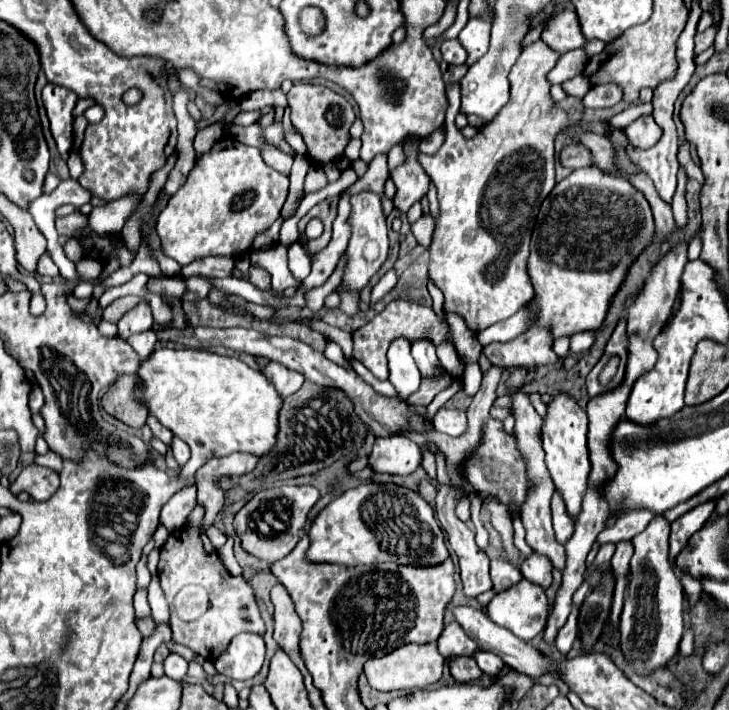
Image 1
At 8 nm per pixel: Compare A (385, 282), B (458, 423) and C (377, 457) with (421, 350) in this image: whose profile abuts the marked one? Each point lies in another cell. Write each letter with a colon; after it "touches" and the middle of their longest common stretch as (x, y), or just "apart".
A: apart
B: apart
C: apart

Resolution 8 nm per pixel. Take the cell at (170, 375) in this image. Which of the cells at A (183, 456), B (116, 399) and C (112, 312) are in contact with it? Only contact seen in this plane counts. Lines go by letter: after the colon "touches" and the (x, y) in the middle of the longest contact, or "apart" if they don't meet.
A: touches (188, 448)
B: touches (136, 399)
C: apart

